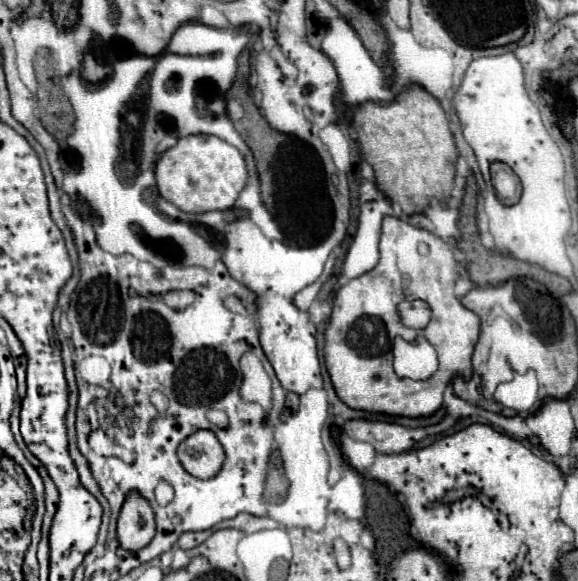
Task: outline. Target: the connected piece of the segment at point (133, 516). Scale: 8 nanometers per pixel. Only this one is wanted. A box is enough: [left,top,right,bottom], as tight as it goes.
[118,492,156,550]

